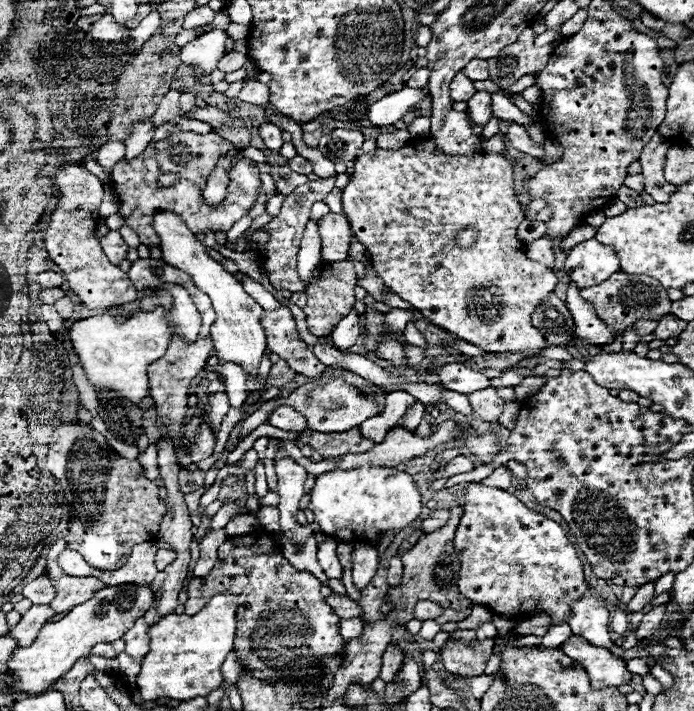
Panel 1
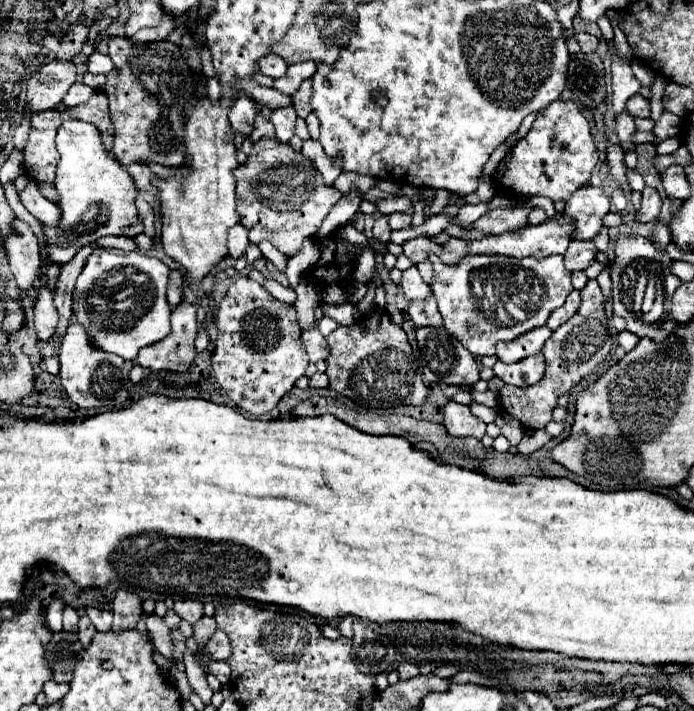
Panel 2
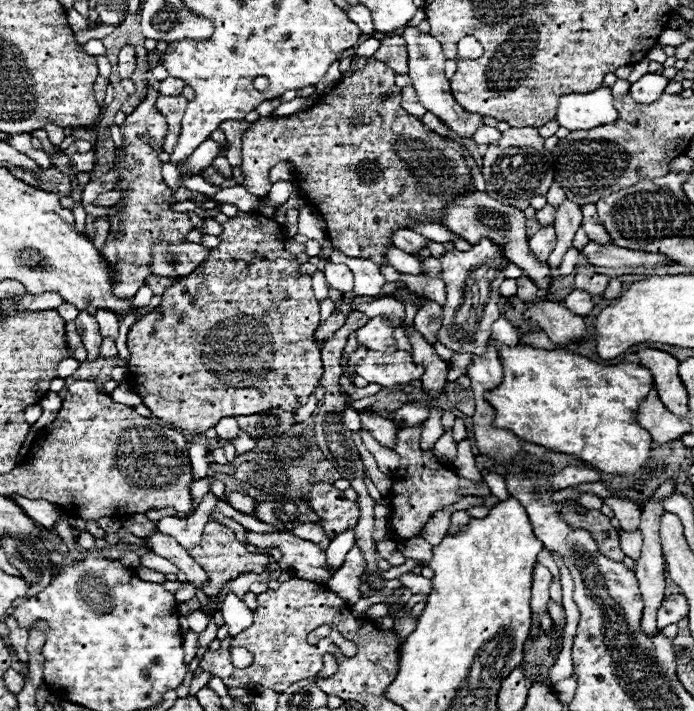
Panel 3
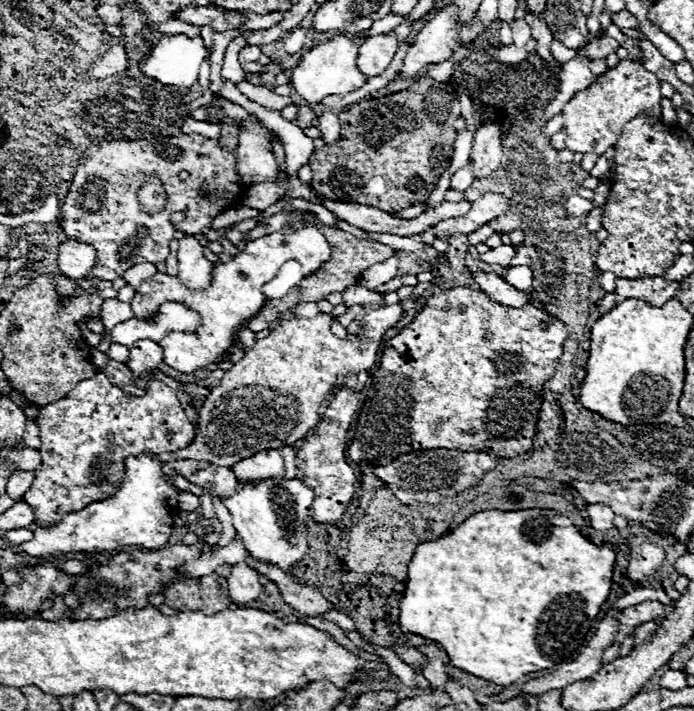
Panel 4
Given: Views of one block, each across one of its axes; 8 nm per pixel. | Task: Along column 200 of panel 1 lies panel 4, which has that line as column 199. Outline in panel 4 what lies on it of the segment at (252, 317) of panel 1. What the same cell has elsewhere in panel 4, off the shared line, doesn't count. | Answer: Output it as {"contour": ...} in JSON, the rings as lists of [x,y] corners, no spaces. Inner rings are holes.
{"contour":[[[186,236],[180,240],[178,280],[192,290],[202,290],[204,286],[210,286],[212,282],[214,264],[204,258],[202,250],[204,246],[194,236]]]}

